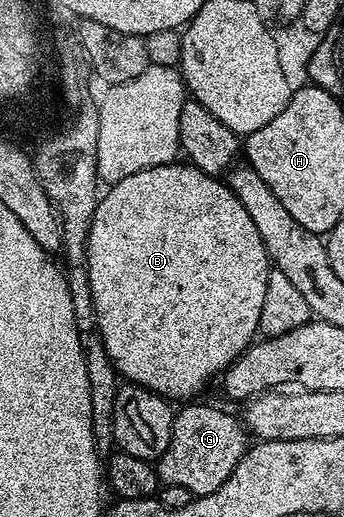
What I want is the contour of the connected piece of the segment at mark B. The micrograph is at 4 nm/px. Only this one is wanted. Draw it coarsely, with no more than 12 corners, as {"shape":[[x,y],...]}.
{"shape":[[190,162],[100,195],[89,290],[124,381],[187,402],[273,265]]}

